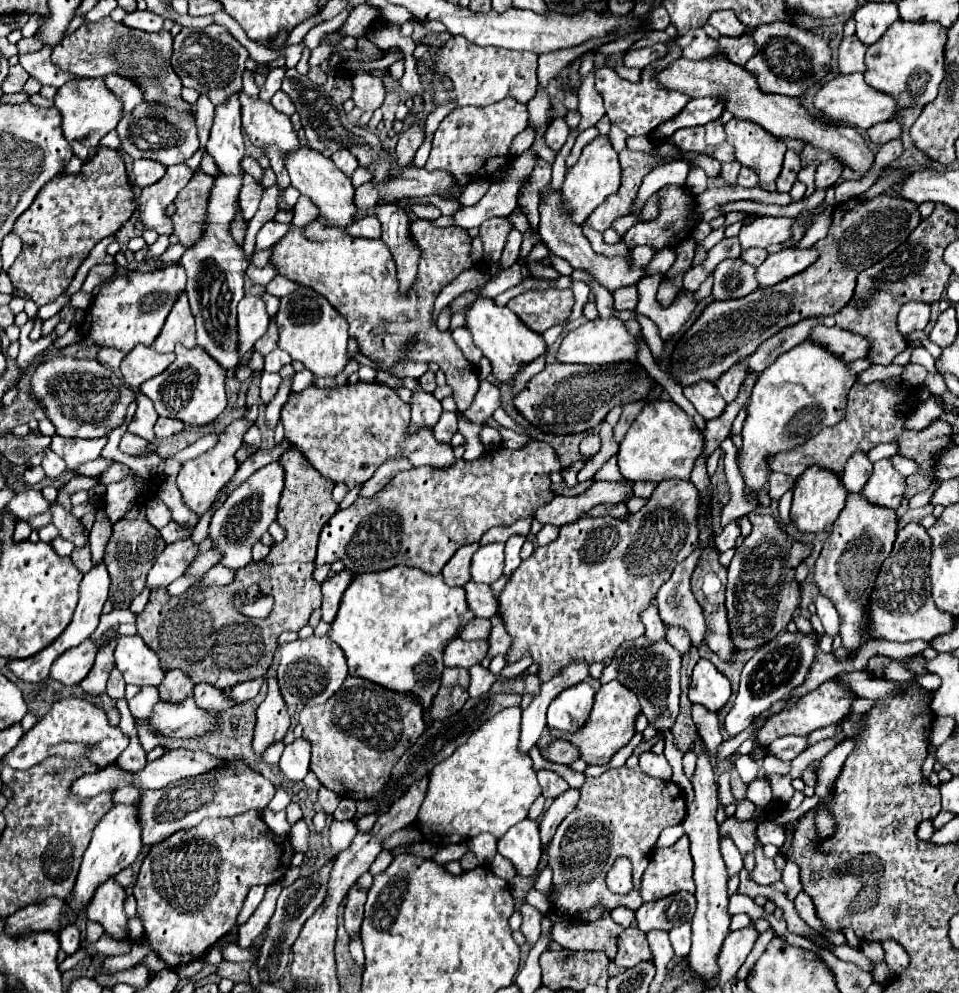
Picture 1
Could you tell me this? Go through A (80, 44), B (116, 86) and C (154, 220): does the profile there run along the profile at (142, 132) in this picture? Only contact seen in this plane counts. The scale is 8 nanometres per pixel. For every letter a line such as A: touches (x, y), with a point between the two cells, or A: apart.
A: touches (167, 105)
B: touches (134, 108)
C: touches (176, 164)

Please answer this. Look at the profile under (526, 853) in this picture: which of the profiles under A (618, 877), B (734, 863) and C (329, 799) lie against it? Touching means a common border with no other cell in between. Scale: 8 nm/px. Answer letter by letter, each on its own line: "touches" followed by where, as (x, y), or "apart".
A: apart
B: apart
C: apart

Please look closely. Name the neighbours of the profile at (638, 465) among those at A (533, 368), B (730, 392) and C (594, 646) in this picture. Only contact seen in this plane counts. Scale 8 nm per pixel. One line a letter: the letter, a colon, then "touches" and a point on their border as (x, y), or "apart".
A: apart
B: apart
C: touches (673, 478)

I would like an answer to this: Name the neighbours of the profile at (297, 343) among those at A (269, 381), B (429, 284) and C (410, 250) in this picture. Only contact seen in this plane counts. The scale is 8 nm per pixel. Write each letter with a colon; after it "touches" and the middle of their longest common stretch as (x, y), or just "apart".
A: apart
B: touches (330, 305)
C: apart

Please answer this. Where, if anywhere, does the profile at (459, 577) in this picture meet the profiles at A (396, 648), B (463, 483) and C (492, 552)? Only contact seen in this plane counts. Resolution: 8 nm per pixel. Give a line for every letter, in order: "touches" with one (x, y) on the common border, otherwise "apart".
A: touches (449, 585)
B: touches (457, 551)
C: touches (470, 563)

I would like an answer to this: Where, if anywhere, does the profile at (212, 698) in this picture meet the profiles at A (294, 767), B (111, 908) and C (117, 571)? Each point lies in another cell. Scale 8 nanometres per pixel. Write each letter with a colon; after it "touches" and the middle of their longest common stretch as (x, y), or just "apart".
A: apart
B: apart
C: apart

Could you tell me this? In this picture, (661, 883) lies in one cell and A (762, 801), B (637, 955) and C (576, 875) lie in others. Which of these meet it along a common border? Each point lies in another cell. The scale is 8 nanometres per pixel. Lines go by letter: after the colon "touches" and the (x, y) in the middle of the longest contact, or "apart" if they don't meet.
A: apart
B: apart
C: touches (642, 876)

